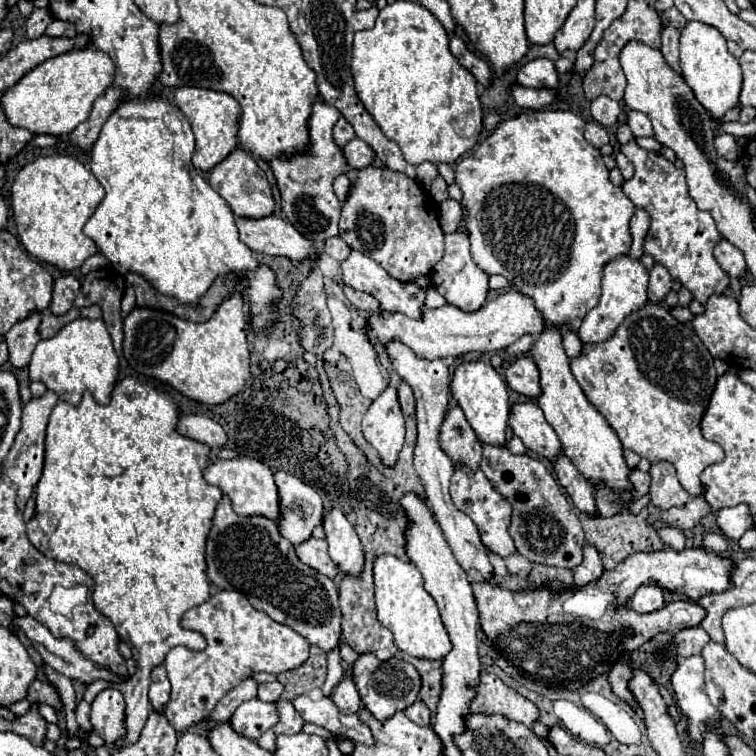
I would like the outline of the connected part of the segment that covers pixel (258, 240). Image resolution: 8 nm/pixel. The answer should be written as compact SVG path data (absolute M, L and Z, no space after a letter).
M276 216L264 218L236 218L240 240L258 254L286 256L290 260L314 258L316 248L294 226Z

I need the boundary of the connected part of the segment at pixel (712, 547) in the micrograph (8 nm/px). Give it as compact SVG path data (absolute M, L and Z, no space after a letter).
M706 534L702 538L702 548L706 548L708 552L714 552L714 554L722 554L726 550L726 538L722 534Z

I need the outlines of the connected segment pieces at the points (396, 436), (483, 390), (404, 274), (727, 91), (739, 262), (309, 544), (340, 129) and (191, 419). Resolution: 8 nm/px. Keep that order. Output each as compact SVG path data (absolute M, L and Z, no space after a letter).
M388 386L388 388L372 402L372 406L368 408L368 412L364 414L362 432L364 432L366 442L370 442L370 444L376 448L382 464L388 466L388 468L392 468L392 466L396 464L398 454L400 454L400 450L402 450L402 444L404 444L404 414L402 414L402 410L400 410L400 406L398 406L396 386Z
M460 362L454 368L452 376L452 396L458 400L460 408L464 410L470 426L474 428L476 436L486 444L504 446L504 432L506 432L506 420L508 420L508 390L502 380L502 376L484 362Z
M366 166L350 184L348 200L342 206L340 238L354 250L370 256L392 278L412 282L428 274L444 254L444 232L436 218L436 206L426 190L412 178L390 168Z
M688 22L680 34L680 66L686 84L692 88L696 100L710 112L714 120L722 120L724 114L738 106L742 90L742 70L738 60L726 50L724 36L702 22Z
M720 240L714 248L714 258L720 264L720 268L728 274L728 276L738 276L742 278L746 272L746 262L742 252L732 246L728 240Z
M308 538L306 542L302 544L296 544L294 550L296 550L296 556L300 562L312 566L314 570L318 570L320 574L328 576L328 578L334 578L338 574L332 558L328 556L328 550L326 550L326 540L316 540L316 538Z
M340 118L340 120L336 122L336 126L334 126L334 140L336 140L336 144L342 148L342 146L346 146L352 138L354 138L354 128L352 128L344 118Z
M190 414L190 416L180 416L178 420L178 432L182 436L188 436L196 442L208 444L210 448L224 448L228 442L228 436L224 432L224 428L214 422L208 416L200 416L200 414Z

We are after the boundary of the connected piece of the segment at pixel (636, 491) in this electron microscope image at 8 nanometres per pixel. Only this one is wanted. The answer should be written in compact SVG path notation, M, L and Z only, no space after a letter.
M632 468L630 474L628 474L628 482L632 484L632 500L638 500L644 494L648 494L650 476L646 472L640 472L638 468Z

